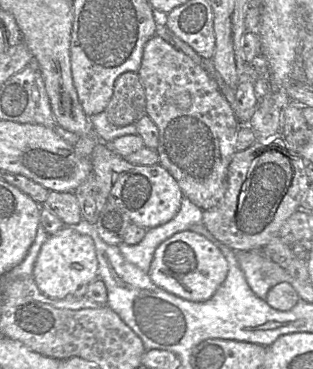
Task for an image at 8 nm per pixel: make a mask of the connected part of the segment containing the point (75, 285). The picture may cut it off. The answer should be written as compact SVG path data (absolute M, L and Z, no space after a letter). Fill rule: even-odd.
M83 219L78 226L63 226L57 233L48 236L35 262L33 279L38 289L51 299L79 299L86 296L88 286L99 278L95 245Z

